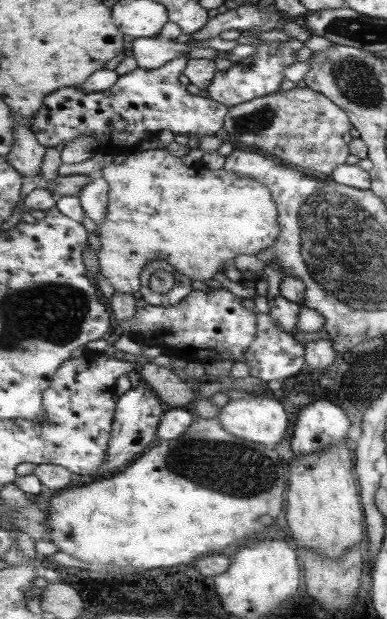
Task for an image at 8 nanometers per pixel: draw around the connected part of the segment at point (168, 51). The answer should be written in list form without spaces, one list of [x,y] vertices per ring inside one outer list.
[[[160,37],[135,38],[132,42],[132,50],[140,66],[145,69],[159,69],[166,66],[168,62],[188,56],[192,59],[211,59],[218,60],[223,53],[216,48],[192,49],[187,43],[176,43],[171,40],[162,40]]]

